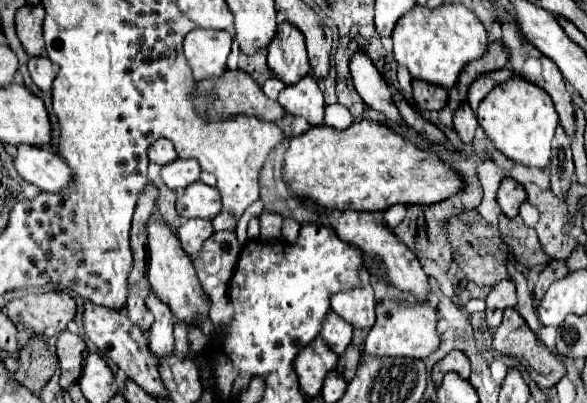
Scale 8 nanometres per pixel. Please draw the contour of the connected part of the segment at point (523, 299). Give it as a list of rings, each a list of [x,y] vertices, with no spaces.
[[[508,256],[506,258],[506,268],[508,268],[508,274],[510,278],[514,280],[516,284],[516,292],[518,292],[518,304],[516,304],[516,310],[520,312],[520,316],[526,320],[526,324],[530,326],[530,330],[540,336],[540,320],[534,312],[534,306],[532,306],[532,296],[530,296],[530,290],[528,290],[528,284],[526,284],[526,276],[522,272],[516,270],[512,258]]]

